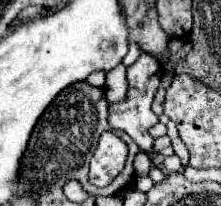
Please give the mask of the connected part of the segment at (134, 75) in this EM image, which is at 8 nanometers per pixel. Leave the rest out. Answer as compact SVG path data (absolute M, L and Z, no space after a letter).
M142 52L140 58L128 68L128 94L122 102L116 102L116 104L110 104L110 112L108 112L108 122L112 128L118 128L118 130L124 130L126 134L130 134L130 138L138 144L138 148L142 152L150 152L152 150L152 144L154 144L154 138L148 134L148 128L158 124L158 116L152 112L152 100L154 100L154 94L158 90L158 84L160 84L160 78L162 78L162 66L158 60L154 60L154 56Z

